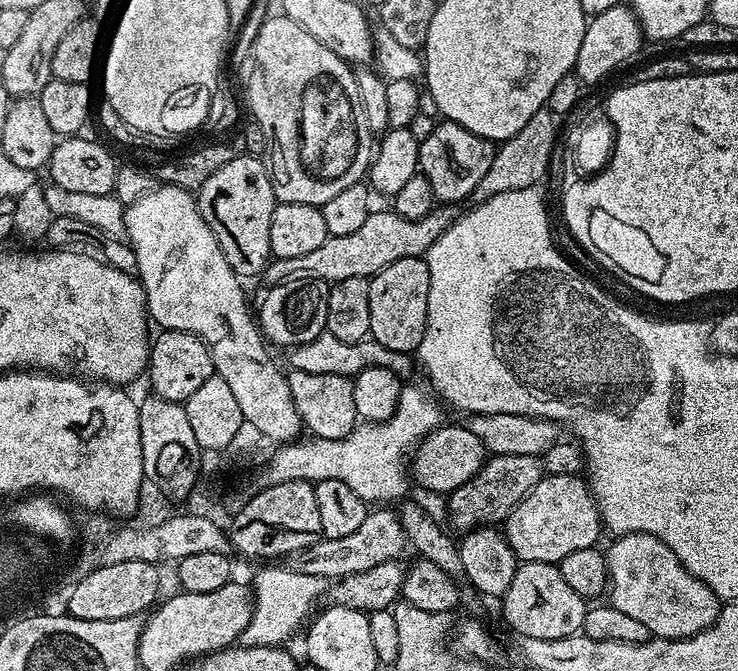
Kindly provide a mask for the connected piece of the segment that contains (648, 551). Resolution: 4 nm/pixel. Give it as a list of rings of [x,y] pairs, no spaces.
[[[626,534],[617,536],[613,544],[606,548],[606,563],[608,565],[608,587],[606,589],[607,603],[613,608],[622,610],[630,618],[638,618],[642,626],[657,640],[677,640],[690,638],[702,630],[709,628],[718,618],[722,601],[716,597],[714,590],[701,580],[695,580],[692,575],[678,562],[665,544],[658,538],[648,534]]]

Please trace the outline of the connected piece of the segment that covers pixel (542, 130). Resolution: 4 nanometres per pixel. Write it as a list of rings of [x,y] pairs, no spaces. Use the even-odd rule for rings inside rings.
[[[542,110],[518,130],[518,134],[511,136],[497,147],[494,162],[490,162],[490,170],[482,182],[478,182],[474,193],[477,201],[488,200],[494,194],[506,194],[506,190],[526,190],[535,188],[548,175],[548,164],[551,162],[552,151],[558,146],[556,140],[557,117],[551,112]]]

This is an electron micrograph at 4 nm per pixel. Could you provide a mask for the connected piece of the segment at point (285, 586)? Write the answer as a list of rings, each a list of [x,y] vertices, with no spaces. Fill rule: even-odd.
[[[287,566],[281,567],[280,577],[277,580],[264,580],[258,588],[258,599],[252,605],[250,622],[246,625],[246,630],[242,630],[239,643],[245,648],[274,648],[283,645],[283,640],[288,640],[296,631],[301,628],[305,620],[313,613],[312,603],[326,592],[326,581],[322,578],[314,578],[314,574],[298,574],[290,570]]]

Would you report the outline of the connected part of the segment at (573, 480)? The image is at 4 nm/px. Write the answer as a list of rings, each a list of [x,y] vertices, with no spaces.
[[[541,475],[540,481],[522,498],[522,502],[503,521],[502,531],[508,545],[514,550],[517,561],[546,562],[559,565],[566,554],[574,550],[597,547],[602,525],[596,499],[587,483],[579,475]]]

